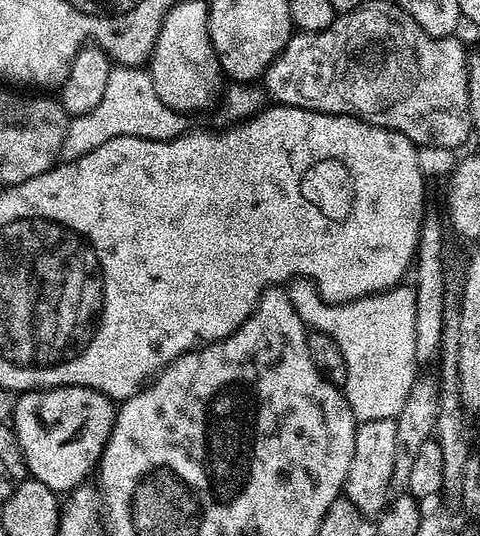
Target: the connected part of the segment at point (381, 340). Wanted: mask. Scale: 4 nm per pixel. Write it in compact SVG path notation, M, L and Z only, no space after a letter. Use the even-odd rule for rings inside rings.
M303 277L290 279L285 291L303 324L310 330L319 330L332 336L340 352L344 352L344 364L348 364L344 393L355 418L359 422L397 419L408 400L408 392L412 392L415 378L420 374L420 363L416 356L416 292L413 285L399 284L390 290L382 290L351 302L326 302L314 283Z

